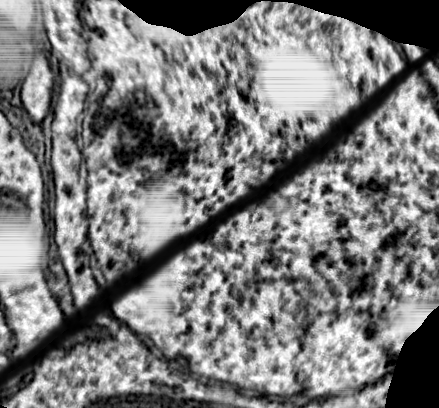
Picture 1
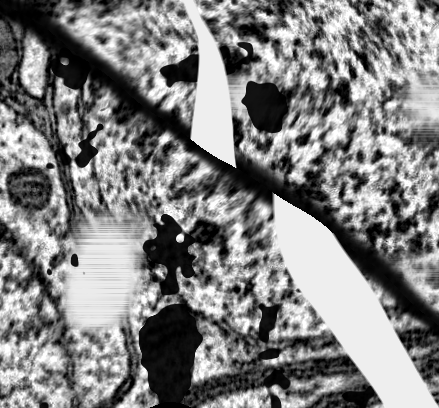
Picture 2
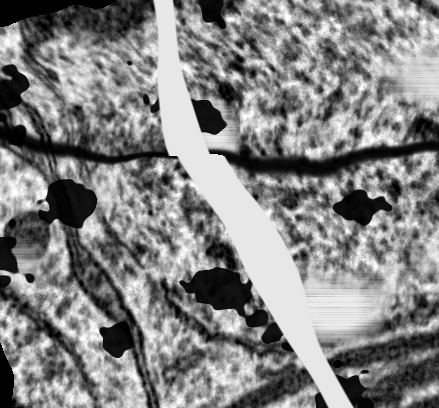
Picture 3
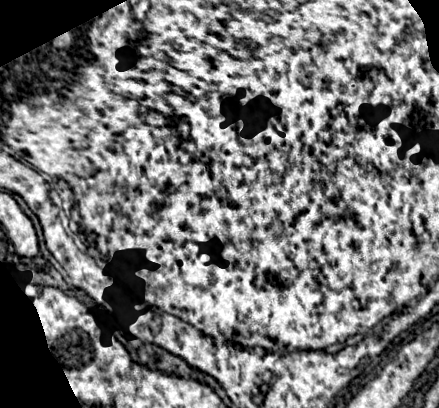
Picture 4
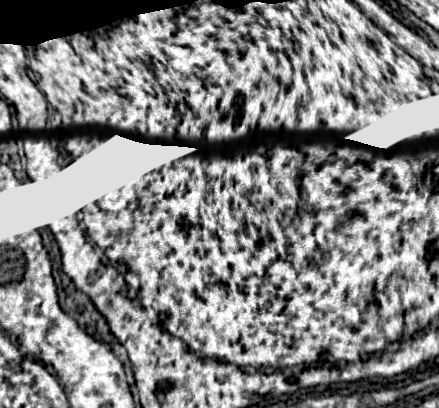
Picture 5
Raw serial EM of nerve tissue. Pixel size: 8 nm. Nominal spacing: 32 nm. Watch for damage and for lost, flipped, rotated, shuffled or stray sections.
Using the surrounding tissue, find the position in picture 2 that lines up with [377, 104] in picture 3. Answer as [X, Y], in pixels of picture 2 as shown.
[380, 106]

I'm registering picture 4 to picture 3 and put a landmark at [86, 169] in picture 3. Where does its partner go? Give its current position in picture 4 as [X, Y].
[100, 261]

